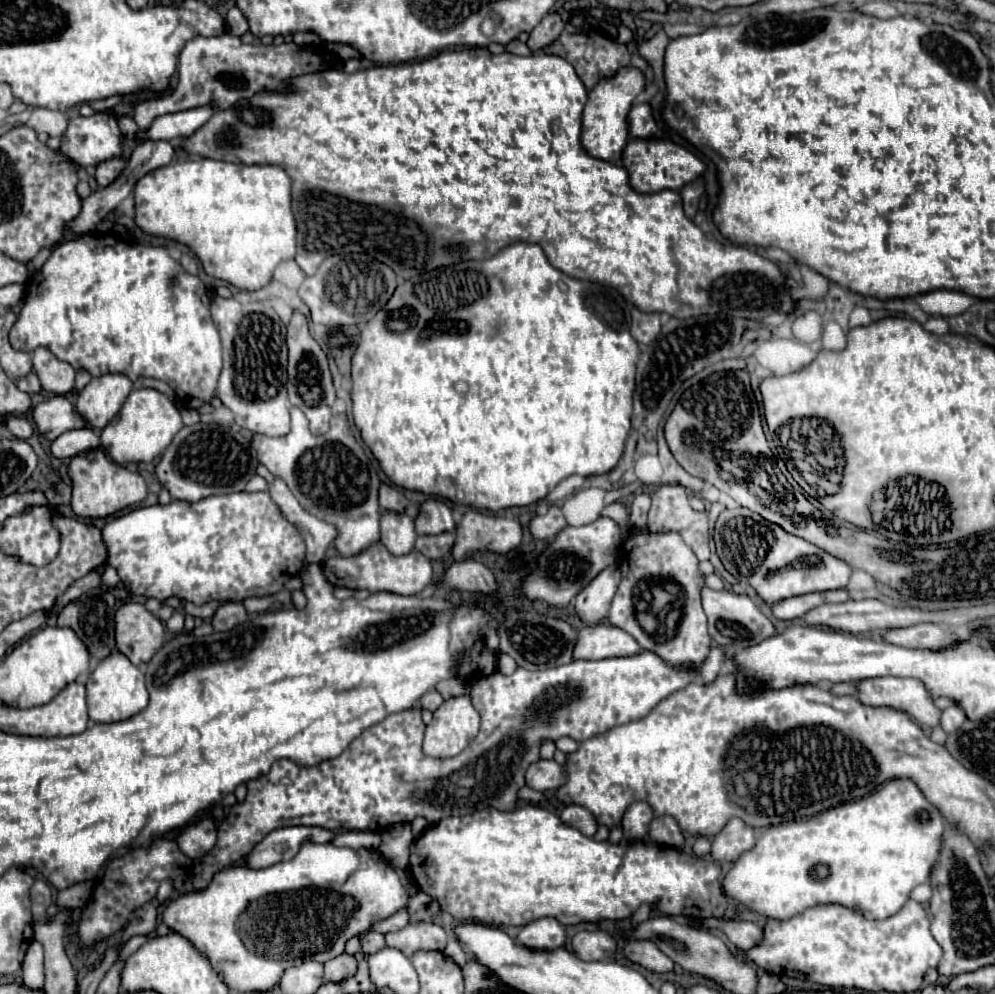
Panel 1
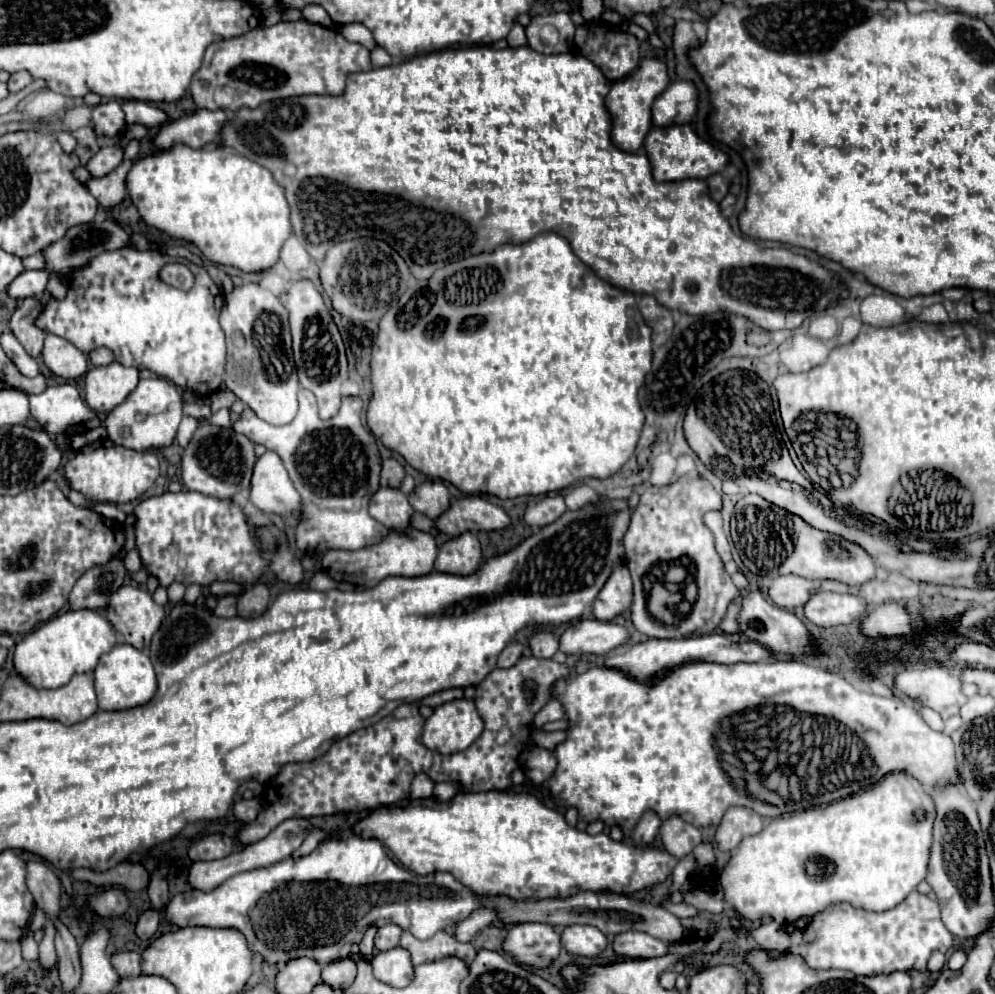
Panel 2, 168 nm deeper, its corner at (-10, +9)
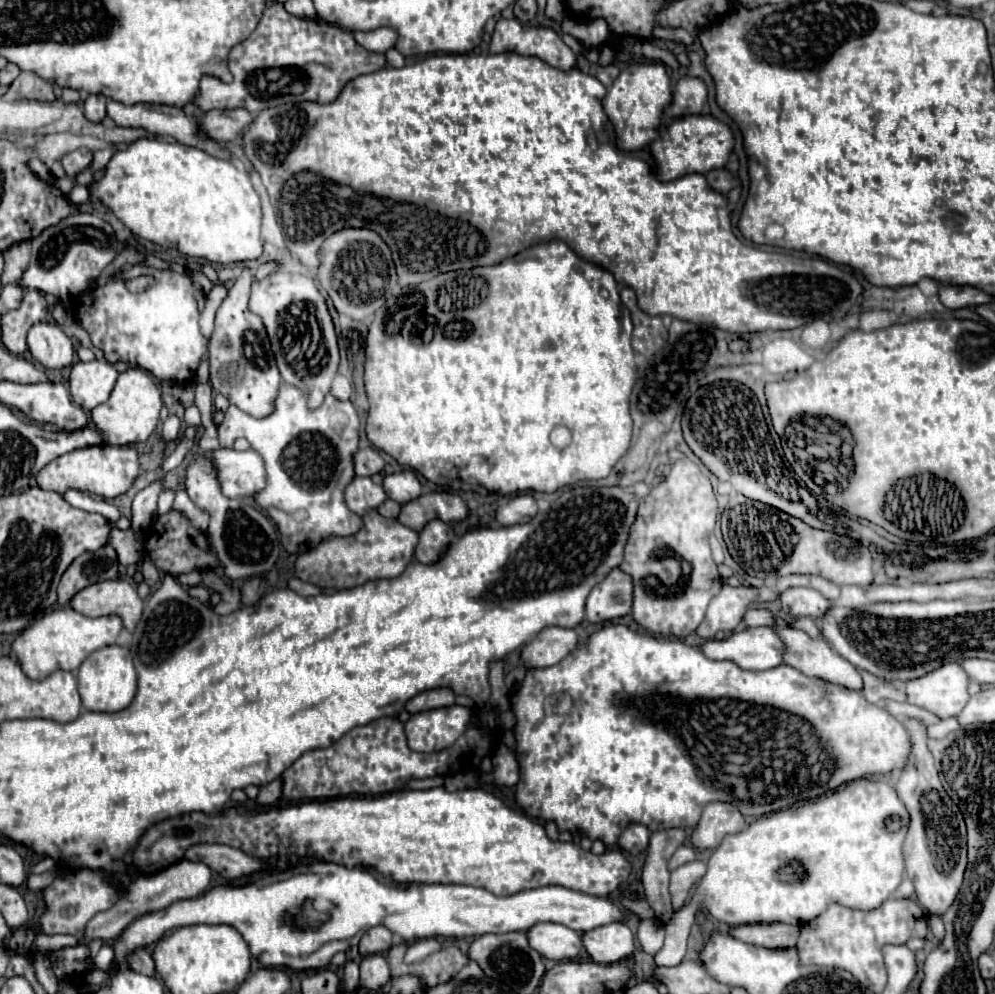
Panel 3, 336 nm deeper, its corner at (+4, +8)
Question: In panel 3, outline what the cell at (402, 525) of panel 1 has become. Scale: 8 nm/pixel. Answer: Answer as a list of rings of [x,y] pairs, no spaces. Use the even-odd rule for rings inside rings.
[[[354,477],[354,481],[346,487],[346,505],[362,517],[378,509],[386,499],[382,485],[374,483],[370,477]]]

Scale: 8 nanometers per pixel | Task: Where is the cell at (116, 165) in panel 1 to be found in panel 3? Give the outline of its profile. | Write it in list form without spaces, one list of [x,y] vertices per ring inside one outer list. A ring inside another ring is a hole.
[[[76,149],[72,153],[66,153],[62,157],[62,167],[66,171],[66,175],[76,177],[80,171],[88,169],[92,163],[92,151],[90,149]]]

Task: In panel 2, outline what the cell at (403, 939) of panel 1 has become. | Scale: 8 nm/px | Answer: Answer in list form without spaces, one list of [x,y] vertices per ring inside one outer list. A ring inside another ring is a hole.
[[[444,930],[436,932],[428,940],[418,940],[412,934],[404,932],[402,940],[400,940],[400,946],[410,952],[410,958],[412,958],[414,966],[424,964],[424,962],[442,960],[442,958],[448,958],[448,956],[456,956],[466,966],[470,966],[472,960],[474,960],[474,956],[476,956],[476,950],[474,950],[472,944],[456,942],[456,938],[450,936],[450,934],[446,934]]]

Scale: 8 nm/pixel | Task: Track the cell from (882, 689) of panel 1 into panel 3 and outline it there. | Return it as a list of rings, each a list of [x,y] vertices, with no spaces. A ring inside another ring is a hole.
[[[946,663],[922,679],[906,681],[908,703],[940,719],[954,717],[968,701],[968,675],[958,663]]]

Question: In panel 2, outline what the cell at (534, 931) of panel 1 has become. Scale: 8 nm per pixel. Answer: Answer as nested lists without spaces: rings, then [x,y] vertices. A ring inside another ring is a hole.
[[[516,924],[508,930],[502,950],[524,968],[548,968],[560,954],[560,934],[548,924]]]

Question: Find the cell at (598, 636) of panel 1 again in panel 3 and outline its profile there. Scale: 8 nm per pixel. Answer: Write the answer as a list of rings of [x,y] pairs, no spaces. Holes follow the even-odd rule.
[[[568,627],[542,629],[522,651],[522,663],[526,667],[550,667],[562,661],[578,645],[578,635]]]

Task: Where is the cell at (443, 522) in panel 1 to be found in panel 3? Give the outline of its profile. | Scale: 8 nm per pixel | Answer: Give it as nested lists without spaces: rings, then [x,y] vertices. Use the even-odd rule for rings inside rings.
[[[402,471],[402,473],[394,473],[394,475],[386,475],[384,477],[384,491],[390,499],[394,499],[400,505],[406,505],[414,499],[418,499],[422,495],[422,485],[420,481],[414,477],[412,471]]]

